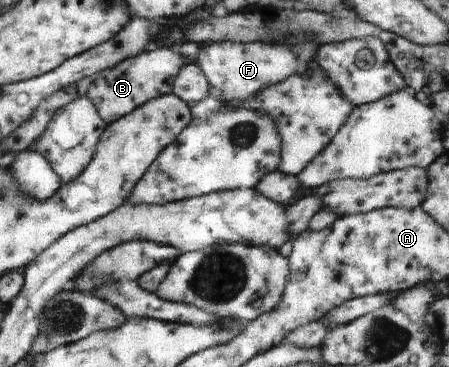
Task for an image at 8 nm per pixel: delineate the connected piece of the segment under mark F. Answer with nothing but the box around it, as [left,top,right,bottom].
[196,42,319,107]

